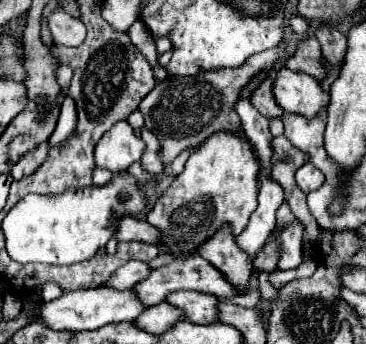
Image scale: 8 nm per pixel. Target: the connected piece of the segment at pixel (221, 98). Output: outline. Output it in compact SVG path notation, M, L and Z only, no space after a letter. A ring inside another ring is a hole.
M281 42L277 48L251 56L239 68L207 70L191 78L173 78L173 80L157 82L155 88L139 104L139 110L145 116L145 126L157 136L161 144L159 150L161 162L163 164L173 162L173 158L177 158L185 148L195 148L217 130L237 132L241 126L239 126L239 116L235 114L235 104L241 98L241 90L259 72L273 68L273 64L283 58L285 48L287 42Z

